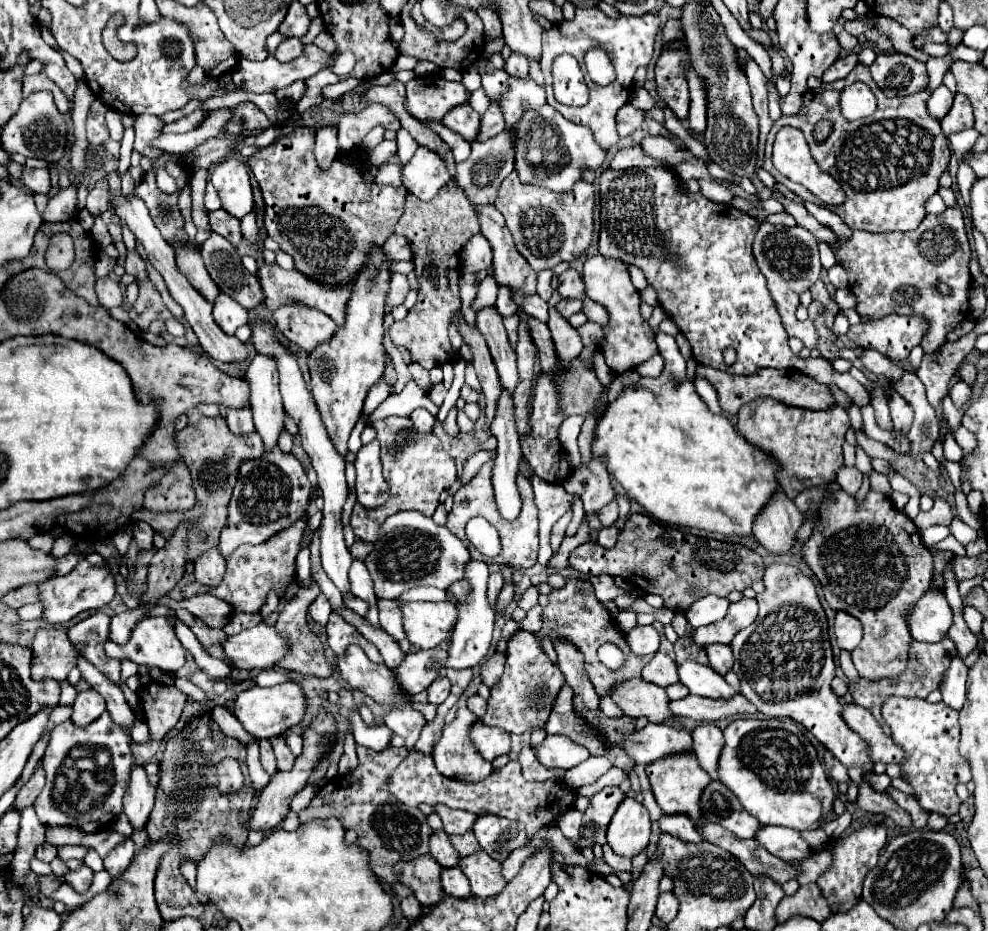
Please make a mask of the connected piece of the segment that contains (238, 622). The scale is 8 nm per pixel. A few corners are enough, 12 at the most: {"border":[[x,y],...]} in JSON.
{"border":[[235,611],[223,627],[227,635],[241,633],[259,625],[259,613],[247,615]]}

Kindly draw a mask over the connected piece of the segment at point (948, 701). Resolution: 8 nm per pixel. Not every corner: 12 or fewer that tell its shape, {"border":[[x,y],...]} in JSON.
{"border":[[955,657],[939,691],[943,703],[961,709],[965,703],[967,667]]}

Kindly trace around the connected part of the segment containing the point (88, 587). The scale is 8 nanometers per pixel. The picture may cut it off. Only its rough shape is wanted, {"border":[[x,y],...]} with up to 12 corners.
{"border":[[85,557],[39,585],[43,621],[67,623],[115,597],[105,563]]}

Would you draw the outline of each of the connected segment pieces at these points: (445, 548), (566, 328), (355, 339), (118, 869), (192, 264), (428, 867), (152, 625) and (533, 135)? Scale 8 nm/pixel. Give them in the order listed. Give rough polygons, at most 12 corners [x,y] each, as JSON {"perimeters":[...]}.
{"perimeters":[[[415,511],[387,517],[365,565],[377,597],[447,589],[471,559]],[[555,307],[549,309],[551,337],[563,367],[583,349],[577,329]],[[389,261],[367,263],[347,323],[309,353],[341,457],[385,367]],[[125,841],[109,855],[105,869],[111,877],[123,873],[135,851],[133,841]],[[175,247],[177,267],[187,281],[215,301],[211,281],[199,249]],[[427,853],[395,875],[421,905],[441,899],[441,865]],[[167,617],[141,619],[125,647],[105,643],[113,659],[175,673],[185,649]],[[551,105],[511,131],[525,185],[571,191],[609,155]]]}

